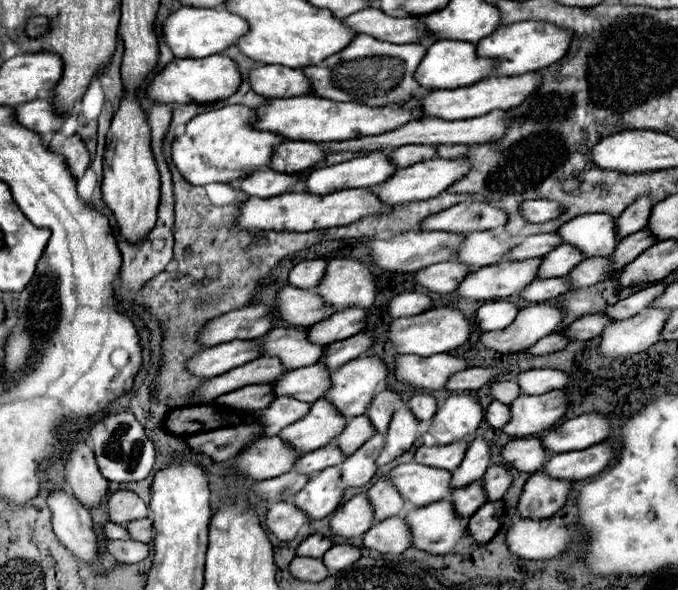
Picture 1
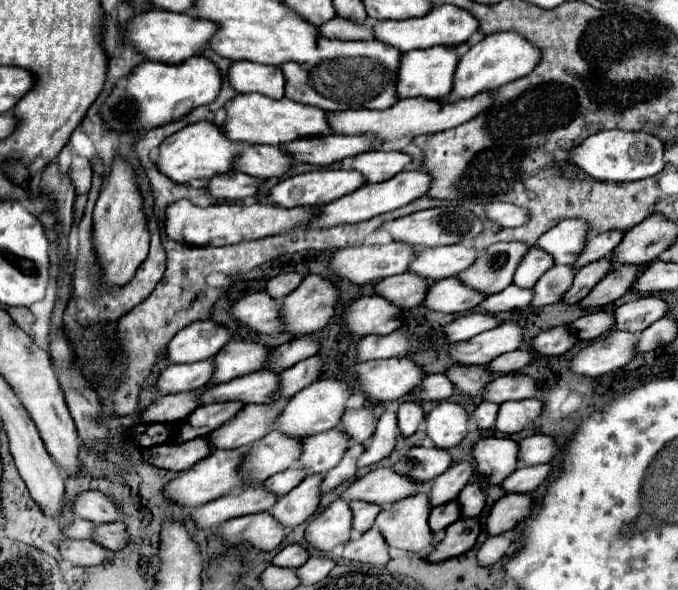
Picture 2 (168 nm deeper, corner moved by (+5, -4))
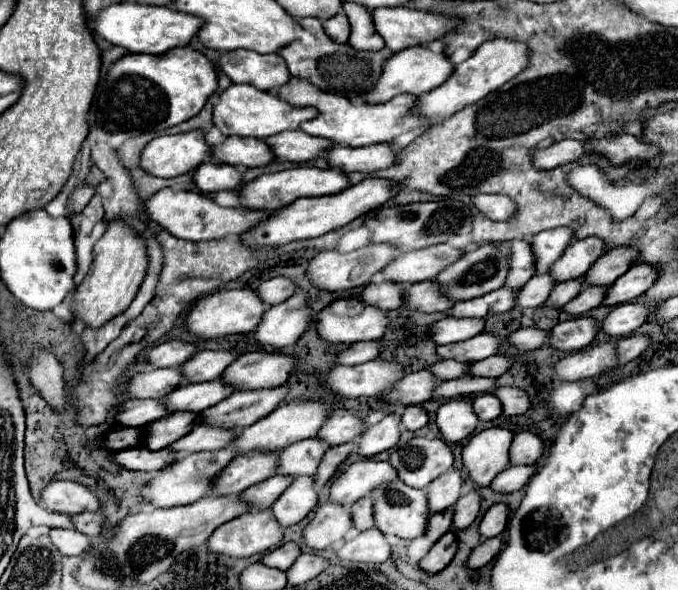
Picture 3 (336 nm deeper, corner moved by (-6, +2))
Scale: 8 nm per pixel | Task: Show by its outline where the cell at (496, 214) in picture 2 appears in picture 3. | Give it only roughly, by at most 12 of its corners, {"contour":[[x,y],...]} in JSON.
{"contour":[[475,194],[473,204],[491,220],[515,214],[501,194]]}

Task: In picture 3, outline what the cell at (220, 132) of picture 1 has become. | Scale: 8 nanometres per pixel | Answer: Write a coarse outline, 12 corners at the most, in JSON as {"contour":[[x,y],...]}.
{"contour":[[203,130],[159,136],[139,166],[175,178],[205,162]]}

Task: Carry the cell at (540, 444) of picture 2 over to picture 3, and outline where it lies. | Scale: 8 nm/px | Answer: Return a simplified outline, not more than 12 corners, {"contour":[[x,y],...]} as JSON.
{"contour":[[517,432],[509,446],[511,464],[535,464],[543,440]]}

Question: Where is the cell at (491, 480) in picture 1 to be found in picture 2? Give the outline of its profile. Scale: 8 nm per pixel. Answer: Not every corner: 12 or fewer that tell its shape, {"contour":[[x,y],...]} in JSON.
{"contour":[[478,482],[460,492],[462,518],[474,518],[486,506],[486,492]]}

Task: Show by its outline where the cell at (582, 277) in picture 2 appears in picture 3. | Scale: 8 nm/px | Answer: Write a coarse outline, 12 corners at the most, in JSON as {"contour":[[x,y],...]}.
{"contour":[[583,278],[553,286],[543,306],[561,308],[583,288]]}

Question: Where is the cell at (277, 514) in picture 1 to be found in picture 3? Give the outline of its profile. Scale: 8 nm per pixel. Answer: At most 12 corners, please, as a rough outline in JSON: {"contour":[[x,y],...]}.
{"contour":[[269,510],[245,512],[207,540],[213,554],[247,558],[279,546]]}

